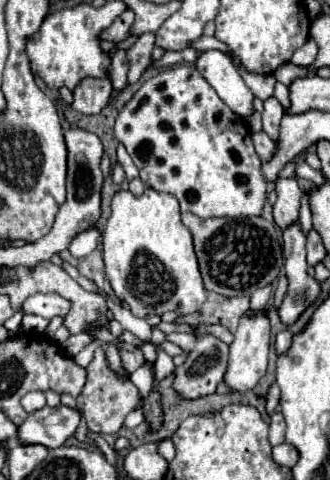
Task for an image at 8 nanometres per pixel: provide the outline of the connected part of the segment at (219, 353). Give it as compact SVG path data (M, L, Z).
M210 334L200 336L196 346L190 350L186 362L176 368L176 382L174 382L176 392L180 392L184 398L198 398L216 392L216 386L224 382L226 364L228 364L228 344Z

